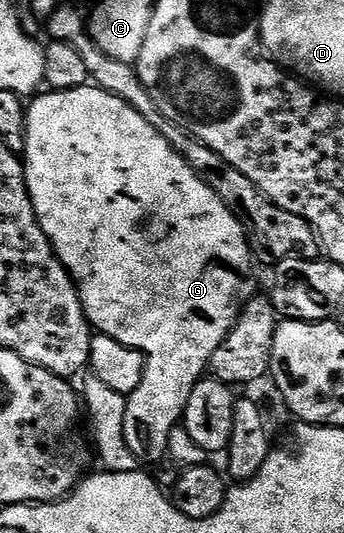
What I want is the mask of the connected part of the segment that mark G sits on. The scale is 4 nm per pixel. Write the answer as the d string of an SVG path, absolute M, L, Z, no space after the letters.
M94 85L68 91L48 90L47 95L43 94L36 94L26 108L27 144L21 158L29 197L37 213L37 221L49 237L52 249L55 250L55 256L63 263L64 269L79 288L79 299L83 303L83 312L87 314L88 323L98 334L113 337L113 341L121 341L121 345L142 353L145 359L145 373L141 377L141 385L137 385L134 393L127 396L125 445L133 449L133 457L137 457L140 464L162 463L168 458L169 433L180 426L183 410L189 401L189 393L195 388L196 383L204 378L213 353L235 328L239 312L247 304L247 300L256 294L250 279L251 263L253 264L251 245L247 241L241 221L225 205L225 201L217 197L217 193L190 167L187 160L175 150L175 146L141 112L133 109L125 100Z

